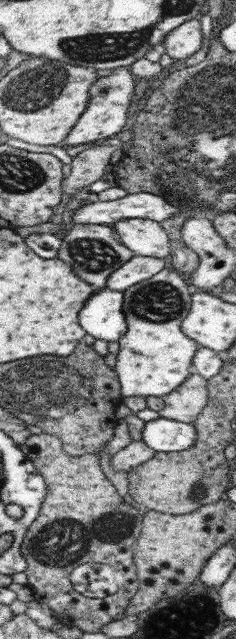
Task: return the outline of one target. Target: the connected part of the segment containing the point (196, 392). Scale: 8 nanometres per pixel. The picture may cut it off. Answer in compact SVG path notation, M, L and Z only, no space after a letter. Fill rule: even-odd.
M193 371L180 388L165 397L165 406L159 412L160 417L194 424L210 400L208 384L206 377Z

